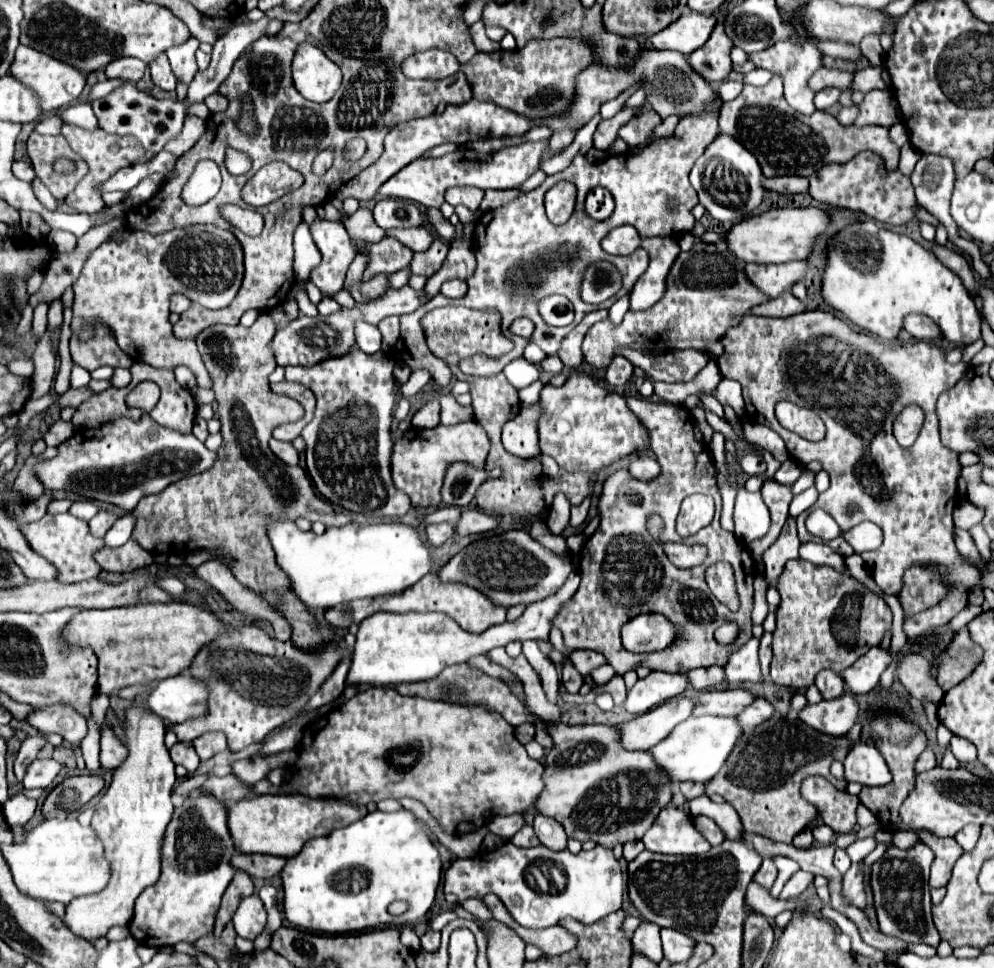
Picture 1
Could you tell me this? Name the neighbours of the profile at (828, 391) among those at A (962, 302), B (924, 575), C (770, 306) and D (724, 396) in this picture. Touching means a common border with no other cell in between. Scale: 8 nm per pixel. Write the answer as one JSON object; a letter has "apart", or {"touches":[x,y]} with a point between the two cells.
{"A":{"touches":[885,341]},"B":{"touches":[911,565]},"C":{"touches":[777,316]},"D":{"touches":[736,381]}}

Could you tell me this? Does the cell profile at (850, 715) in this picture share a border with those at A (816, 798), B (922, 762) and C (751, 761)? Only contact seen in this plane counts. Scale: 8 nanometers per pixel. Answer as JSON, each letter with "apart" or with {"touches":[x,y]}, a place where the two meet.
{"A":"apart","B":"apart","C":{"touches":[818,731]}}

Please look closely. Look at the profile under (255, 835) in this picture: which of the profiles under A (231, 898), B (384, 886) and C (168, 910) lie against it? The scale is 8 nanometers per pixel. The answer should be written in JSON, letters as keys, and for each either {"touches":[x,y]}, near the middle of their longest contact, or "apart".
{"A":"apart","B":{"touches":[326,835]},"C":{"touches":[228,830]}}

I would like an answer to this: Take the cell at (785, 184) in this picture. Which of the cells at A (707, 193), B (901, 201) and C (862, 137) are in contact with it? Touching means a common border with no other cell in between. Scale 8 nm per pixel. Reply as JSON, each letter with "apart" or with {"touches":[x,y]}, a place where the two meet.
{"A":{"touches":[761,184]},"B":{"touches":[808,186]},"C":{"touches":[786,174]}}

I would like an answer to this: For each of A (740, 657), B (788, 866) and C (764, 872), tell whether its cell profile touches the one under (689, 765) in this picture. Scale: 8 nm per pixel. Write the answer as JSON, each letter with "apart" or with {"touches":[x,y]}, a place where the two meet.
{"A":"apart","B":"apart","C":"apart"}

